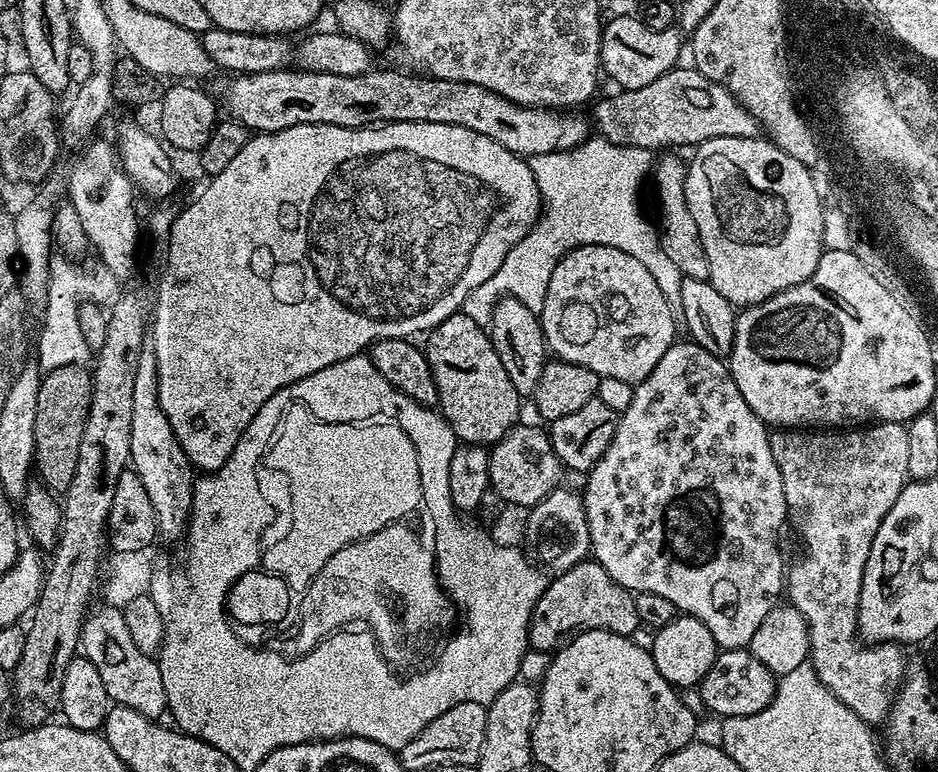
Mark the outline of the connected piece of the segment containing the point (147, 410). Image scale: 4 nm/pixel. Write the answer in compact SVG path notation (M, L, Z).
M145 346L138 358L138 374L134 378L134 415L130 421L128 459L131 471L136 472L142 486L146 486L146 494L150 497L150 504L154 506L159 539L183 541L188 530L188 519L192 517L194 469L178 438L172 433L170 422L160 405L156 352L151 346Z

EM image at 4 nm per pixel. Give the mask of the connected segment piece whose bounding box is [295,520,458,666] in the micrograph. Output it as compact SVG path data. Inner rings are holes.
M393 520L391 524L382 526L382 530L358 542L350 542L350 546L342 546L342 550L330 557L322 570L318 570L299 600L297 653L317 648L332 633L341 631L347 620L368 620L367 631L379 644L385 660L393 666L399 666L404 656L415 654L419 632L447 633L453 627L451 624L458 620L458 609L444 591L436 573L436 529L425 526L421 532L415 532L404 520ZM379 588L400 592L400 600L404 603L404 632L399 622L384 609Z

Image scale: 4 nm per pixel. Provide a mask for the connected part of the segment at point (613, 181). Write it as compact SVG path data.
M589 135L588 139L569 152L551 152L527 157L530 170L538 182L538 190L542 201L540 217L536 224L506 254L502 266L482 286L470 290L464 300L463 313L476 324L484 326L491 321L492 311L501 296L518 298L534 313L540 313L542 302L546 302L546 286L550 282L550 274L554 274L554 266L567 252L573 252L582 246L610 246L614 250L622 250L622 254L630 254L630 258L638 258L650 274L654 274L654 282L658 282L658 290L662 290L662 298L666 298L666 306L670 306L670 315L674 317L677 333L687 333L686 314L682 311L682 282L684 275L678 270L666 250L660 245L660 234L655 223L648 221L644 208L640 205L640 191L644 188L644 179L649 179L654 168L654 156L646 148L627 148L624 144L612 144L605 136Z

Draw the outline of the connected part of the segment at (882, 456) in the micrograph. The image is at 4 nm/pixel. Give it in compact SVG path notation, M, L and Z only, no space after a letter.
M872 422L867 426L852 426L847 430L776 430L770 435L770 450L774 454L774 462L778 462L778 470L782 474L782 490L786 490L786 502L789 509L793 513L800 512L801 518L804 519L804 529L800 532L801 538L804 539L804 553L801 554L800 561L793 568L791 565L787 569L786 600L787 603L793 604L799 610L802 618L806 618L808 623L810 662L821 682L841 702L850 706L850 710L854 710L854 714L858 714L858 718L865 720L869 726L883 725L894 699L894 693L906 672L906 667L904 668L905 649L899 644L868 644L865 646L858 635L856 619L858 618L858 598L862 594L862 574L866 570L866 558L870 558L870 546L874 546L874 534L878 534L878 526L882 526L882 518L886 518L890 506L894 506L894 502L898 502L898 494L902 494L904 485L910 480L908 474L910 466L908 429L904 424L895 424L894 422L885 424Z

